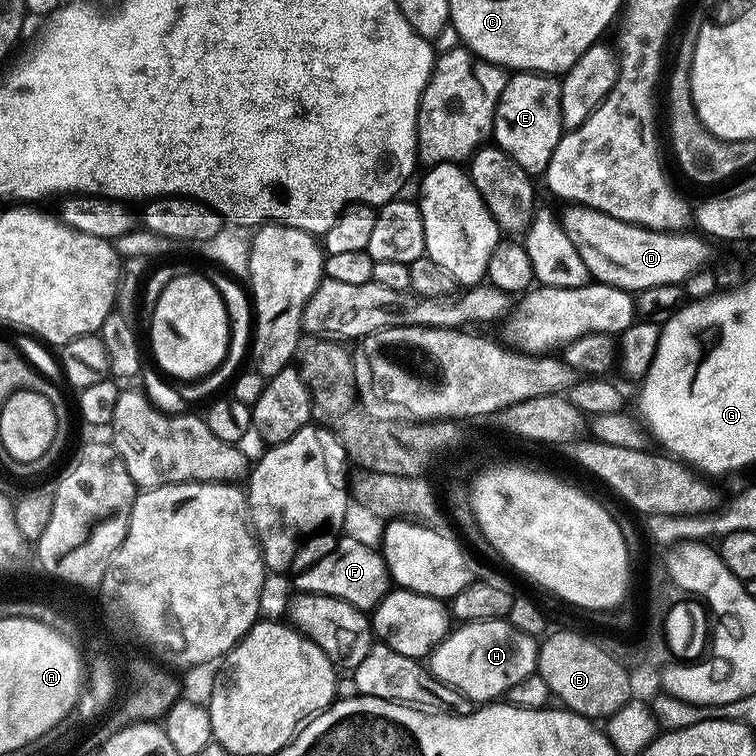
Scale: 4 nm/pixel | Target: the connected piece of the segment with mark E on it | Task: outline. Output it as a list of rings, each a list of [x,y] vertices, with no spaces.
[[[513,71],[496,103],[492,123],[495,147],[501,148],[522,170],[536,178],[547,173],[548,163],[566,129],[562,122],[560,80],[542,72]]]

